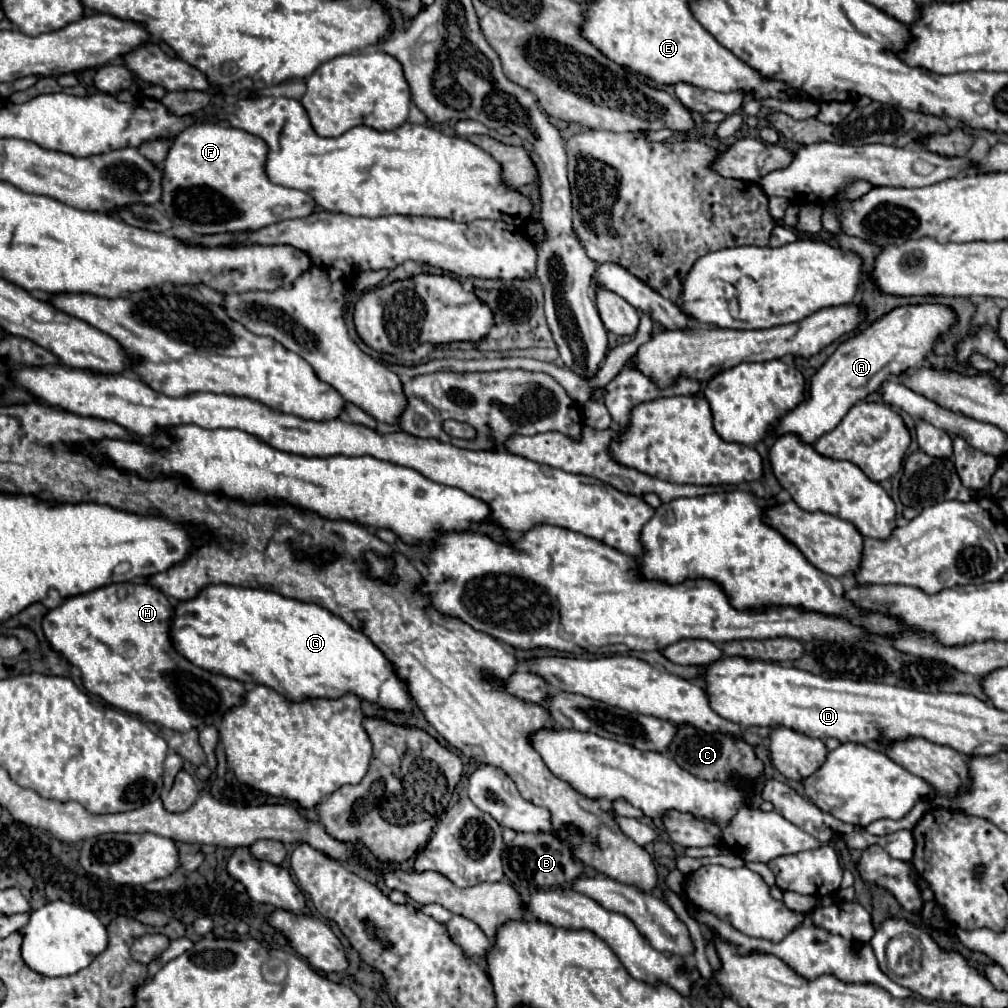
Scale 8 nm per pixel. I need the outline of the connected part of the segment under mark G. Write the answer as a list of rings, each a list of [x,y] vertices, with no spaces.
[[[210,585],[202,589],[196,599],[178,603],[170,635],[174,647],[194,665],[216,675],[238,679],[242,683],[268,685],[282,697],[288,697],[288,701],[304,701],[316,697],[336,699],[352,693],[380,709],[404,713],[410,713],[410,707],[414,703],[408,693],[408,685],[396,675],[394,665],[364,633],[352,629],[348,623],[328,613],[328,609],[320,605],[288,599],[274,591],[234,585]]]

